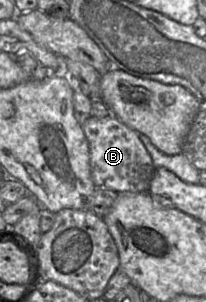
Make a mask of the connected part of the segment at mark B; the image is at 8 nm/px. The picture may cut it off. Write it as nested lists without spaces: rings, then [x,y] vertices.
[[[112,114],[104,118],[91,116],[82,124],[82,128],[89,143],[91,176],[96,187],[116,193],[148,191],[156,167],[137,131],[125,125]]]

